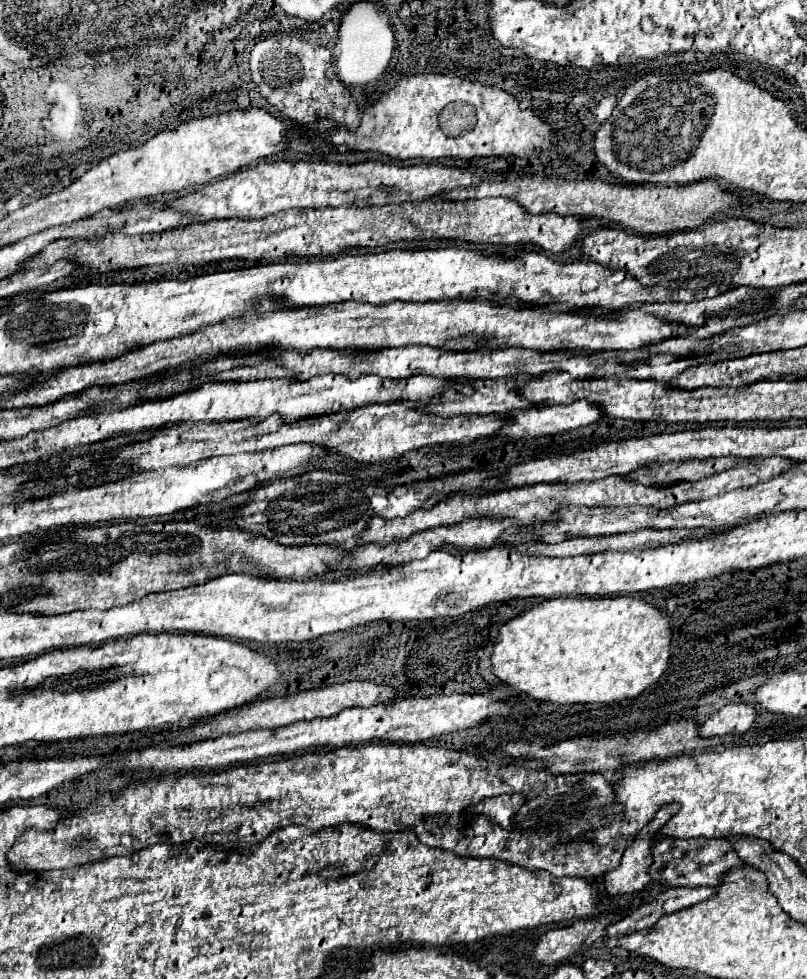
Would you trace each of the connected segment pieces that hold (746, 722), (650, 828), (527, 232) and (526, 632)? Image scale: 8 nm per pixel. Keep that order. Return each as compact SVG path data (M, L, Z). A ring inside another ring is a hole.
M728 703L718 713L714 713L708 721L700 725L700 735L704 737L742 737L750 731L756 719L756 707L748 703Z
M664 805L656 811L654 819L634 837L632 845L628 847L628 851L622 855L622 863L604 875L604 883L606 883L606 891L610 895L628 895L628 893L638 893L642 891L648 881L648 867L654 861L652 857L652 847L654 841L658 839L658 831L662 829L662 825L678 811L678 805Z
M500 197L500 209L498 209L498 201L488 201L488 205L486 205L486 201L482 201L480 207L474 207L474 211L476 211L474 233L478 233L478 241L474 241L474 243L494 243L494 245L536 243L536 245L540 245L540 247L544 247L552 253L562 253L566 247L570 247L578 239L580 229L582 229L578 217L562 217L562 215L556 215L556 213L530 215L528 211L524 211L524 207L520 203L516 203L512 199L506 199L506 197ZM486 211L490 213L488 215L490 219L486 219L486 215L482 215ZM486 227L490 227L490 229L486 229Z
M634 597L548 599L500 627L492 671L536 701L618 703L638 697L666 671L670 637L666 615Z

